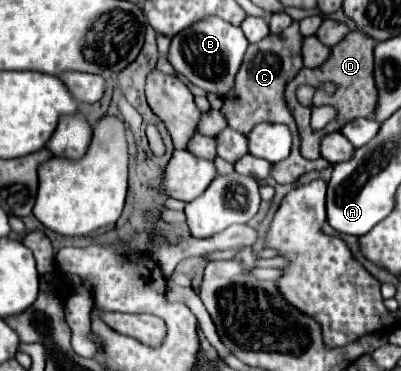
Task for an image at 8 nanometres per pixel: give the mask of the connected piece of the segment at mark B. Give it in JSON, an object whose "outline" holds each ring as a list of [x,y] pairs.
{"outline":[[[204,19],[202,23],[196,23],[194,27],[182,31],[182,35],[172,39],[168,59],[180,75],[188,77],[206,93],[226,97],[234,89],[234,79],[242,65],[246,49],[248,41],[240,27],[234,27],[222,19]]]}

